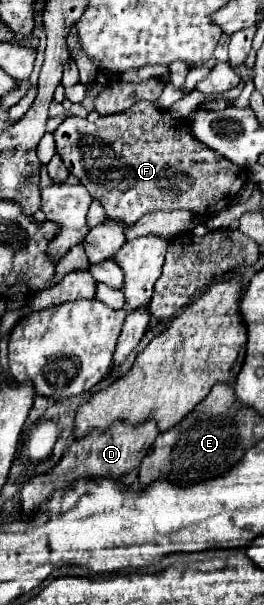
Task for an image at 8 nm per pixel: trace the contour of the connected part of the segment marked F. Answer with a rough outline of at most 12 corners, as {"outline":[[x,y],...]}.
{"outline":[[148,101],[56,151],[110,219],[230,207],[248,171]]}

